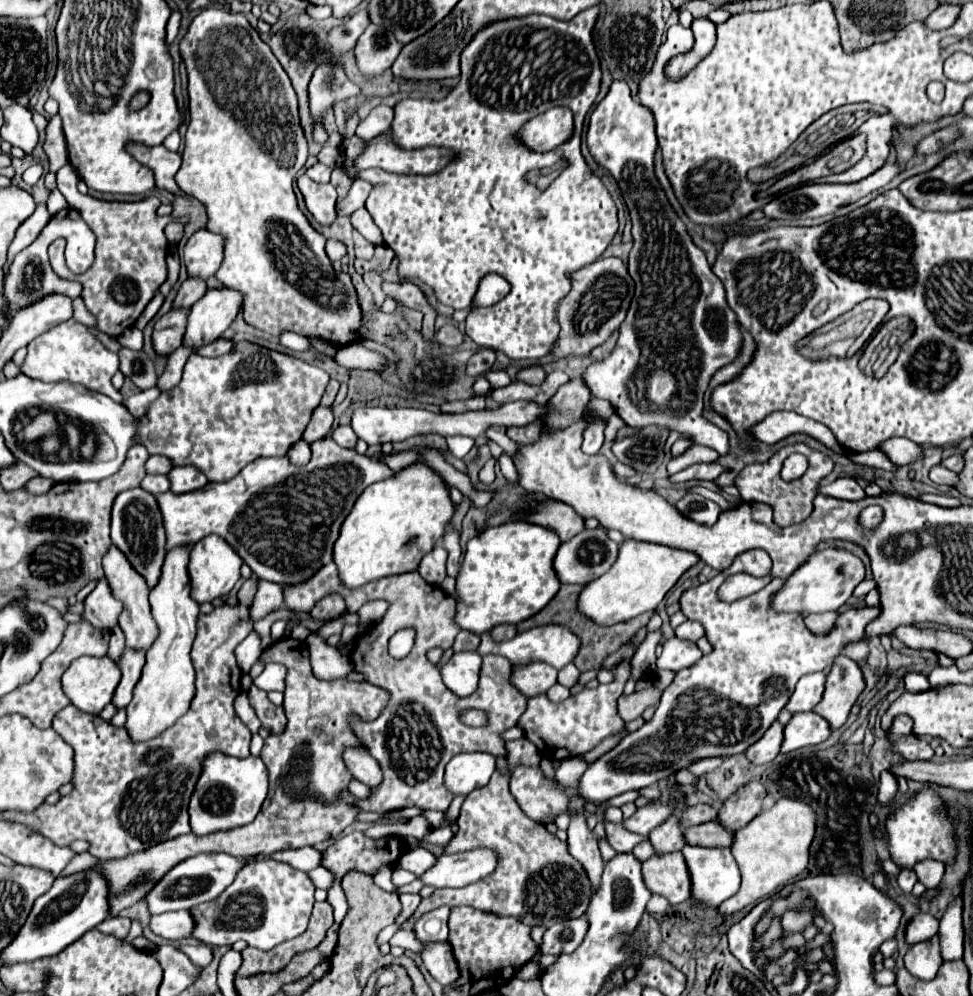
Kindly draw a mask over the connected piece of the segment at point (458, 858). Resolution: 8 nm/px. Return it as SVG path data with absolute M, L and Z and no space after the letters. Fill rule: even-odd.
M474 848L458 854L444 854L438 858L436 866L430 868L420 880L424 884L432 884L436 888L462 888L466 884L474 884L480 878L490 876L498 864L498 854L490 852L490 848Z

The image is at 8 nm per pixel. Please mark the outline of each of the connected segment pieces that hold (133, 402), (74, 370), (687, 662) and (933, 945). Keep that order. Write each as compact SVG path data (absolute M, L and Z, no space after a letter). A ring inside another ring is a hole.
M157 387L140 391L133 396L129 397L123 405L129 410L129 412L136 418L140 419L144 417L148 406L156 400L161 394L160 389Z
M66 320L42 336L34 338L27 346L27 355L20 372L32 380L42 382L72 382L82 384L92 392L102 392L114 402L122 402L122 394L112 386L112 376L118 372L118 356L102 346L102 342L80 322Z
M670 638L666 640L662 650L662 656L658 658L658 668L666 668L672 672L678 672L682 668L688 668L692 664L696 664L702 658L700 648L696 646L696 642L690 640L680 640L680 638Z
M932 936L930 940L910 946L910 950L904 956L904 964L912 976L916 976L920 980L932 980L936 976L938 968L942 966L938 936Z

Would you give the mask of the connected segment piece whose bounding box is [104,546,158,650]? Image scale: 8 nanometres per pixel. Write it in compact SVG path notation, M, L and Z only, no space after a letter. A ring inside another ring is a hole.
M112 546L106 556L104 556L104 572L106 572L106 580L112 586L112 592L116 598L122 600L124 610L120 614L120 628L126 636L126 648L134 648L134 650L148 650L150 644L154 644L154 640L158 638L158 626L154 624L154 618L150 614L150 604L148 604L148 586L144 582L144 578L130 566L130 562L126 560L126 556L122 556L122 552L118 552L116 546Z

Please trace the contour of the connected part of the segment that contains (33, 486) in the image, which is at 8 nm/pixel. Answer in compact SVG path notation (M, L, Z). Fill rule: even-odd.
M38 476L38 478L34 478L34 480L30 480L30 482L26 484L26 490L32 492L32 494L44 494L44 492L48 492L52 486L54 486L52 480Z

